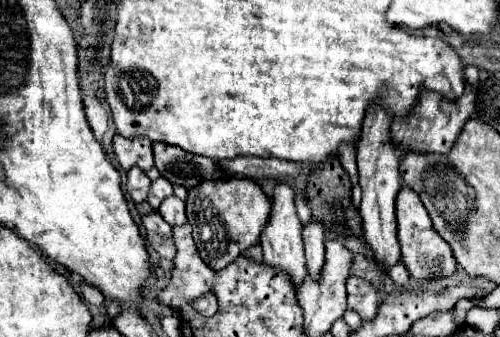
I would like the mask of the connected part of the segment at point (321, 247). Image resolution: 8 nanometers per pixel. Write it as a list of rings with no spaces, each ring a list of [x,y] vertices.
[[[309,222],[303,228],[303,240],[305,240],[305,260],[307,260],[307,272],[313,280],[321,278],[323,266],[325,266],[325,238],[323,238],[323,226]]]

